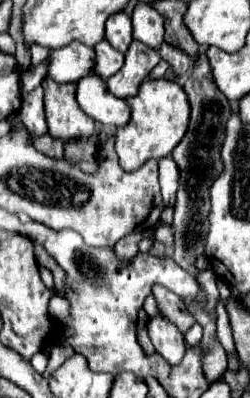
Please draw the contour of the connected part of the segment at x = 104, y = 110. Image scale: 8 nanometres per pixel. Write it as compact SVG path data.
M89 74L77 82L77 102L95 122L103 126L123 126L131 110L125 100L113 96L101 76Z

